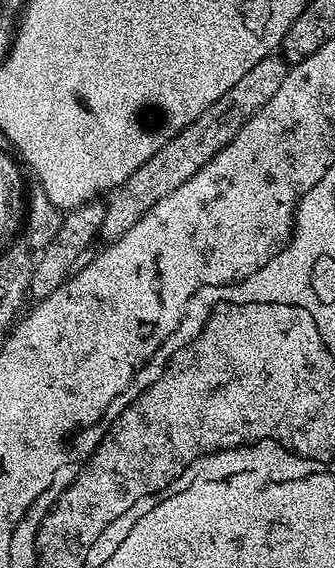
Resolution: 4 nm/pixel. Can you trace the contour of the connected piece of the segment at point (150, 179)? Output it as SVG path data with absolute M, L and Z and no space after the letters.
M272 55L261 59L257 67L253 67L253 71L249 71L249 75L245 75L245 79L240 79L234 87L229 87L229 91L225 91L225 95L221 95L221 99L213 103L213 107L206 109L201 116L193 119L193 123L189 123L178 135L169 139L169 143L165 143L165 147L161 147L161 151L157 151L153 159L137 167L137 171L129 175L126 183L106 198L107 214L103 220L102 240L110 243L123 237L125 231L133 227L133 223L137 223L137 219L141 219L145 211L149 211L149 207L153 207L153 203L165 199L169 191L177 191L181 183L193 179L193 175L197 175L197 171L201 171L201 167L205 167L205 163L209 163L209 159L213 159L217 151L224 149L233 140L245 122L266 101L273 99L281 83L285 83L288 68L288 62L282 56Z

